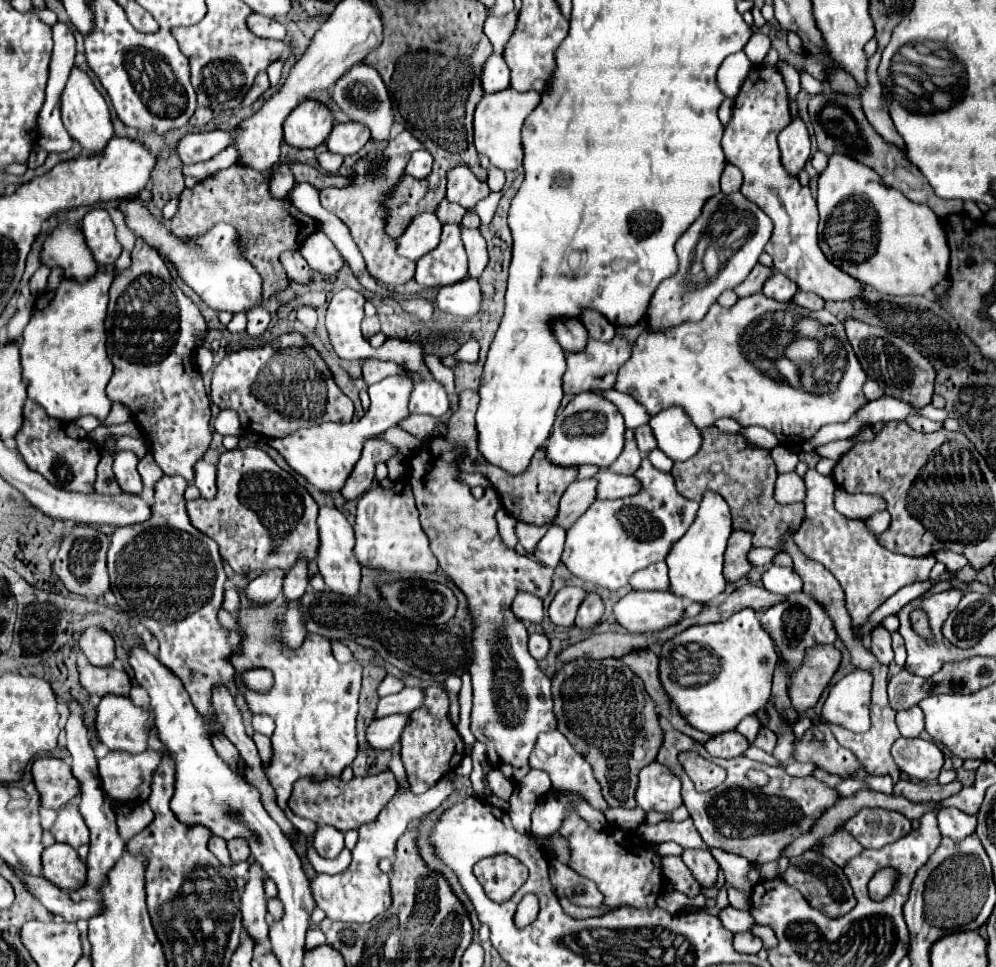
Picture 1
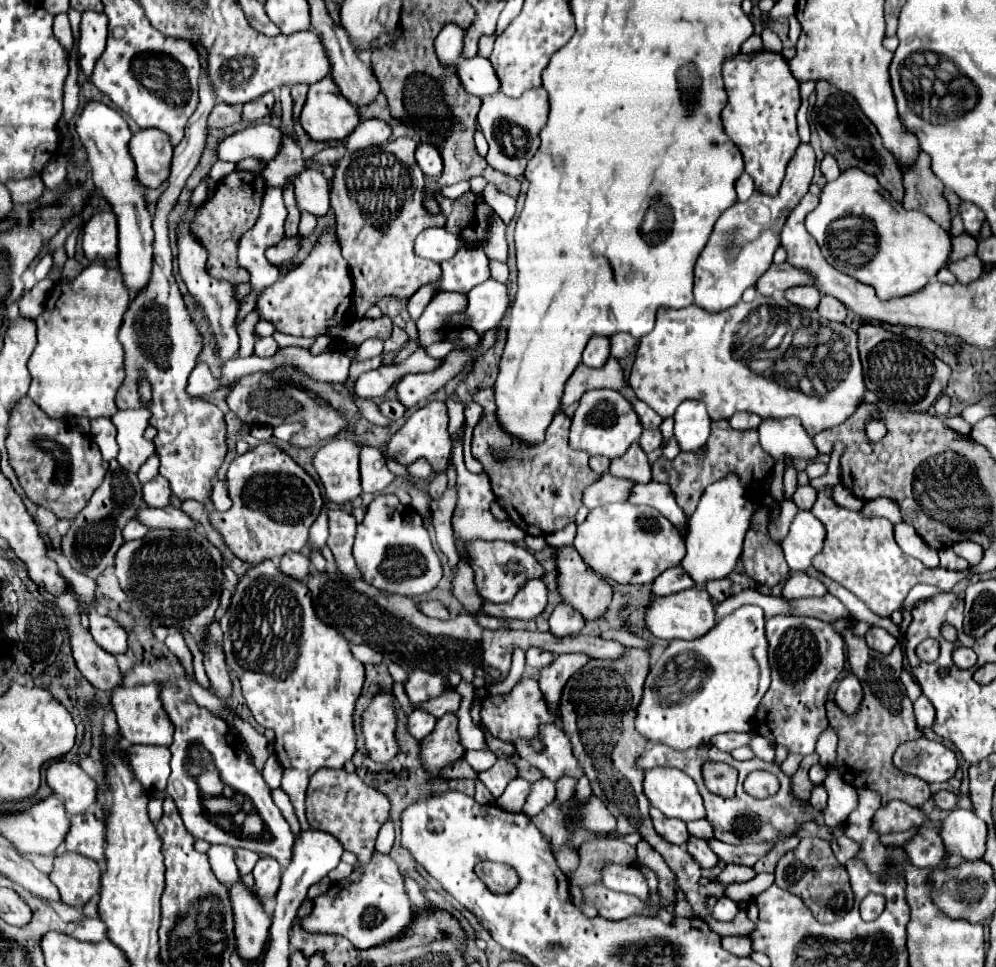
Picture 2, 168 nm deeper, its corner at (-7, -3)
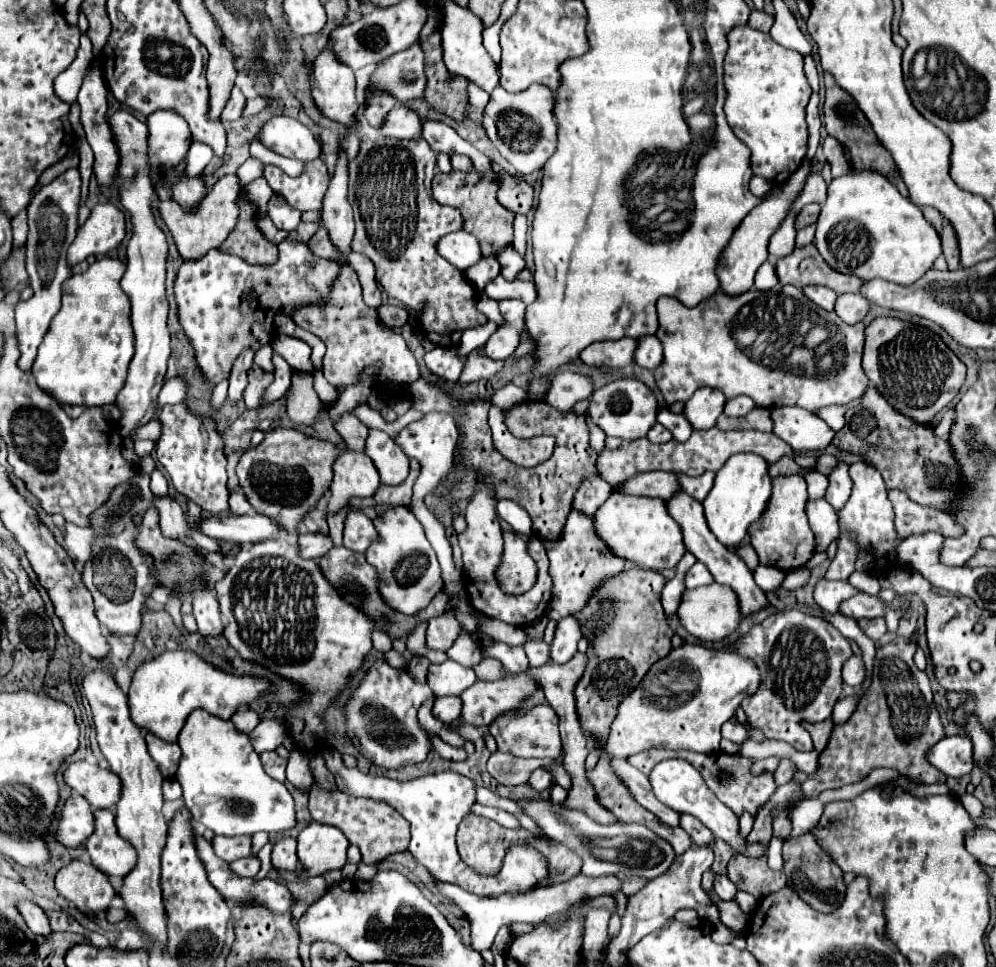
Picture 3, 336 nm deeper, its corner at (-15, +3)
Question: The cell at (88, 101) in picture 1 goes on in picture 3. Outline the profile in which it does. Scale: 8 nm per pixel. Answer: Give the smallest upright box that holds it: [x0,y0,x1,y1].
[108,110,172,458]

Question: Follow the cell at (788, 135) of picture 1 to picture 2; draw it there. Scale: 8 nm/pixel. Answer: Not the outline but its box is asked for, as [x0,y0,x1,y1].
[694,144,816,312]

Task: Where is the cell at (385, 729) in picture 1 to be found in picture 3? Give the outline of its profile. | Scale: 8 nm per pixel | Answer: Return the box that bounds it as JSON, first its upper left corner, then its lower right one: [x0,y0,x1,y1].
[432,696,460,724]

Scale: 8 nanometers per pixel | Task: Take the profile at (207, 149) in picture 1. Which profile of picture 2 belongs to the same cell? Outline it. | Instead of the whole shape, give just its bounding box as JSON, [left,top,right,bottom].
[218,124,282,162]

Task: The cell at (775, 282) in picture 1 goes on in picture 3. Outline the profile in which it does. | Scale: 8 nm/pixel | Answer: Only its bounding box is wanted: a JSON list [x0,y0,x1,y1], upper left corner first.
[802,286,838,312]

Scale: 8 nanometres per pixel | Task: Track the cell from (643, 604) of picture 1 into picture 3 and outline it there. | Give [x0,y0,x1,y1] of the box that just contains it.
[676,582,740,642]

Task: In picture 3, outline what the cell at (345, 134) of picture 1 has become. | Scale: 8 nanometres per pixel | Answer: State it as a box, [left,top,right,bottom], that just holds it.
[378,106,420,140]

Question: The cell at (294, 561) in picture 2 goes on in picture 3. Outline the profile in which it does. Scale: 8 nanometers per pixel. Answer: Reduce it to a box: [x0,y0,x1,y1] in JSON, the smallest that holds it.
[298,534,332,560]

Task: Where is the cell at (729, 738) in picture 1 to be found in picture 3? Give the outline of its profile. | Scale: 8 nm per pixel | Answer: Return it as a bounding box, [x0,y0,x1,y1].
[722,718,748,744]

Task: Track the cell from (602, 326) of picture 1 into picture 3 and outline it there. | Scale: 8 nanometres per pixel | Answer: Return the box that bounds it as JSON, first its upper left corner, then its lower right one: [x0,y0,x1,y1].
[634,336,662,370]

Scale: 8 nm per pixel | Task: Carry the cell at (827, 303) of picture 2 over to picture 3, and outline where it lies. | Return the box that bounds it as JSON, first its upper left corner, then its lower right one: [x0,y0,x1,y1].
[834,294,870,324]

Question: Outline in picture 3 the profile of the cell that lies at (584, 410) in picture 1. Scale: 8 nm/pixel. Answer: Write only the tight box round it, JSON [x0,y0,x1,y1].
[588,378,658,442]

